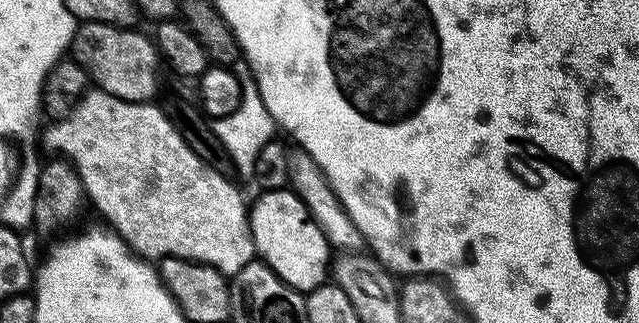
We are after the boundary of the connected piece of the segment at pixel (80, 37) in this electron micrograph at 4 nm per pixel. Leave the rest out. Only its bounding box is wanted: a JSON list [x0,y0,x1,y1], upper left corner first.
[72,22,160,103]

